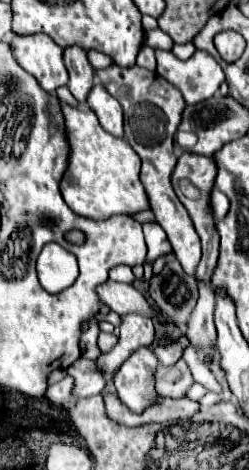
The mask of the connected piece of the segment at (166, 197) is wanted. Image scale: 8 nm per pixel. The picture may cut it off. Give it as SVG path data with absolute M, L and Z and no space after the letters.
M109 65L107 69L99 69L97 77L105 85L105 89L123 107L125 139L143 161L141 181L143 181L145 191L149 195L151 211L155 213L157 223L167 233L167 237L169 237L169 241L173 245L175 257L183 265L185 273L195 277L195 269L197 269L199 257L201 257L199 235L195 233L193 221L191 221L187 209L183 207L183 203L179 201L179 197L175 195L173 185L171 185L171 173L173 173L175 163L177 163L177 157L173 153L173 137L175 137L175 131L177 131L179 123L181 123L181 113L185 109L183 95L165 77L161 77L161 75L153 73L153 71L141 69L137 65L133 65L133 67Z

